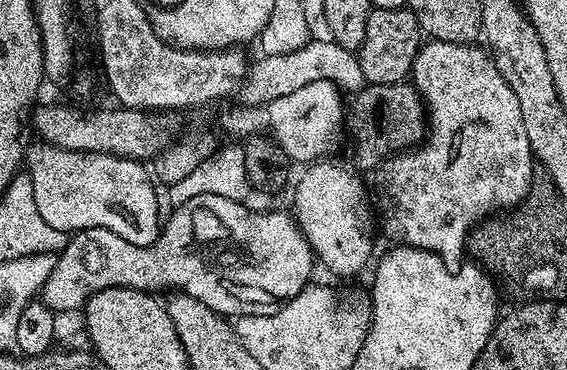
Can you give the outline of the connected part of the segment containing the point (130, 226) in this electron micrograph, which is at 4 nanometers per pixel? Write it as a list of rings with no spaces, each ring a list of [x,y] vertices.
[[[59,147],[42,150],[46,151],[35,153],[35,167],[29,174],[34,186],[36,209],[40,209],[40,217],[44,217],[44,221],[48,221],[52,229],[67,233],[90,233],[103,227],[112,229],[116,237],[124,237],[124,241],[132,241],[132,245],[141,247],[149,247],[158,240],[158,195],[154,192],[155,180],[152,175],[150,180],[150,175],[146,172],[145,162],[124,155],[114,155],[111,151],[65,151]]]

